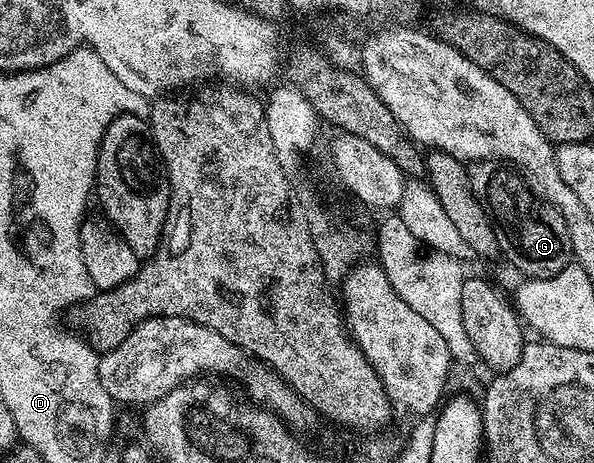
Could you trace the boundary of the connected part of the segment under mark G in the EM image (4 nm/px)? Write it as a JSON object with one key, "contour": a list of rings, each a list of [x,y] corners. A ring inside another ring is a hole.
{"contour":[[[476,160],[467,167],[466,174],[472,194],[476,194],[480,206],[484,206],[488,214],[501,255],[504,260],[506,256],[512,267],[519,268],[523,277],[548,278],[571,263],[570,239],[564,218],[539,202],[513,167],[492,160]]]}

